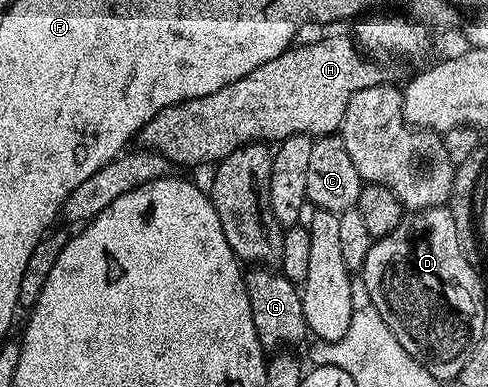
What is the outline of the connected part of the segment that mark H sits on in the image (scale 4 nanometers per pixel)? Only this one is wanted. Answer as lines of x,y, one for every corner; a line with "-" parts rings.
323,38
304,46
292,45
290,50
277,56
277,60
269,60
269,64
241,76
241,80
233,80
233,84
209,92
209,96
185,100
157,112
137,135
138,141
143,141
140,142
142,149
153,150
174,165
176,162
179,166
203,166
206,162
218,164
252,142
278,144
294,134
334,135
342,127
345,108
349,108
349,100
353,100
355,93
384,81
383,70
379,67
382,65
364,56
358,45
347,38

